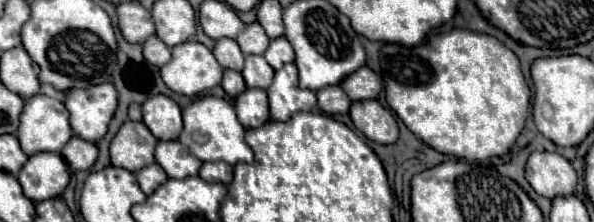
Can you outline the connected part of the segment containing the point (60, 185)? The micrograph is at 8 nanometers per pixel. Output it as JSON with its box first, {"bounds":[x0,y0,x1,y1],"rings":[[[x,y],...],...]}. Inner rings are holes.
{"bounds":[18,153,70,201],"rings":[[[36,153],[20,169],[18,181],[30,201],[46,201],[64,193],[70,169],[60,153]]]}

